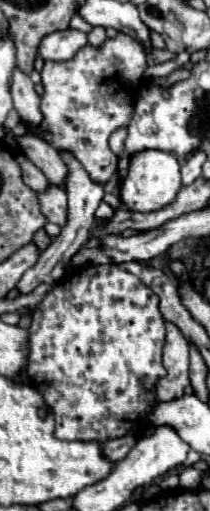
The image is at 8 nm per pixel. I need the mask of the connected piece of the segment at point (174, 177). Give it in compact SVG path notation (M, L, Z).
M139 151L131 157L129 161L129 171L121 183L121 201L129 211L139 211L139 213L149 213L157 211L169 203L175 201L175 195L181 189L181 173L179 173L179 163L173 153L167 151Z

